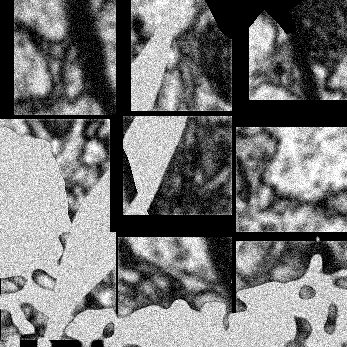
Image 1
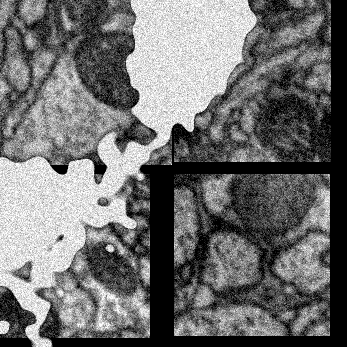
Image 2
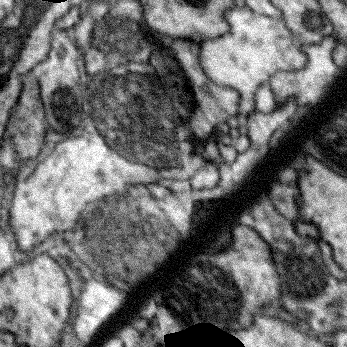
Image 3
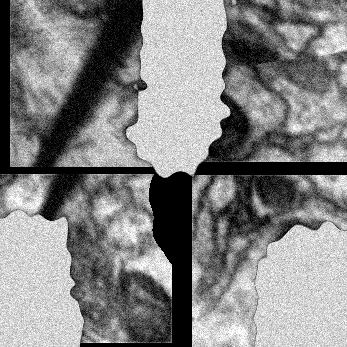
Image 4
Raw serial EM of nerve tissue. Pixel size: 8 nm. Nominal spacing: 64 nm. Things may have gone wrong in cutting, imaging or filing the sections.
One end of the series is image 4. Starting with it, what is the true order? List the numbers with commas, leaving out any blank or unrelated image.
4, 2, 1, 3

